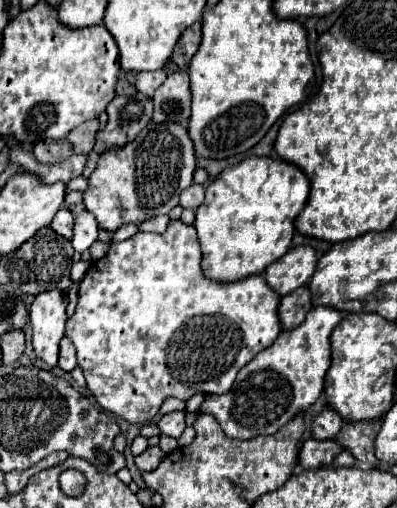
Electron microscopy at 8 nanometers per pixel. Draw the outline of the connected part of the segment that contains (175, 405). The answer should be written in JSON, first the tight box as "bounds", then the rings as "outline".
{"bounds":[160,397,186,415],"outline":[[[170,397],[167,398],[160,407],[160,414],[164,415],[175,410],[183,411],[185,410],[186,403],[178,398]]]}

